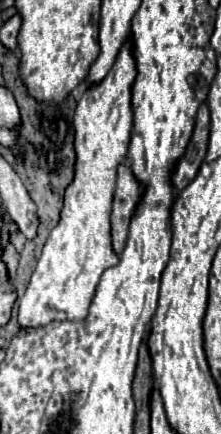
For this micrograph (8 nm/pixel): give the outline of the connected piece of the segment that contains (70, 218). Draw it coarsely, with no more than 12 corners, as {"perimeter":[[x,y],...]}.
{"perimeter":[[131,37],[75,111],[75,179],[21,329],[83,321],[133,127]]}

